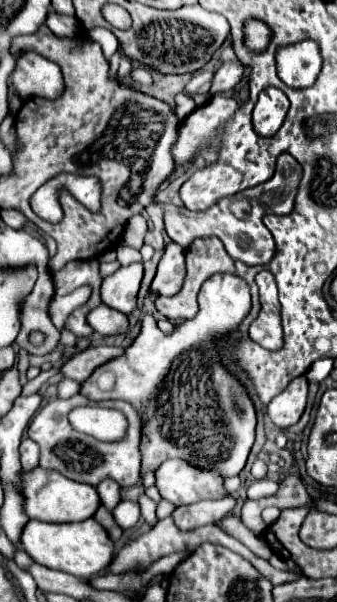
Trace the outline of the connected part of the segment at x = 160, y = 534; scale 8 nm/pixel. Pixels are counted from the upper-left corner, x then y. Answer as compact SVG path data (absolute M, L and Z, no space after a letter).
M166 517L166 519L158 521L148 533L140 535L138 539L134 539L134 541L128 543L128 545L124 545L124 547L120 549L118 557L114 559L114 563L110 565L110 571L108 571L108 573L124 573L124 571L130 571L130 569L138 569L138 567L144 567L144 565L148 565L148 563L152 563L152 561L156 561L156 559L160 559L160 557L164 557L164 555L170 555L170 553L184 553L184 551L196 549L198 545L202 545L202 543L206 543L206 541L208 541L208 543L222 545L222 547L228 547L230 551L242 555L244 559L248 559L248 561L250 561L250 563L252 563L252 565L254 565L254 567L256 567L256 569L258 569L258 571L274 586L280 585L284 583L284 581L294 581L294 579L298 579L296 574L292 573L292 571L280 571L275 569L269 561L262 559L262 557L258 557L258 555L254 555L254 553L248 549L248 547L244 547L238 539L234 539L234 537L230 537L228 533L220 531L216 525L204 525L204 527L192 529L190 533L182 533L182 529L178 529L178 527L174 525L172 517Z

